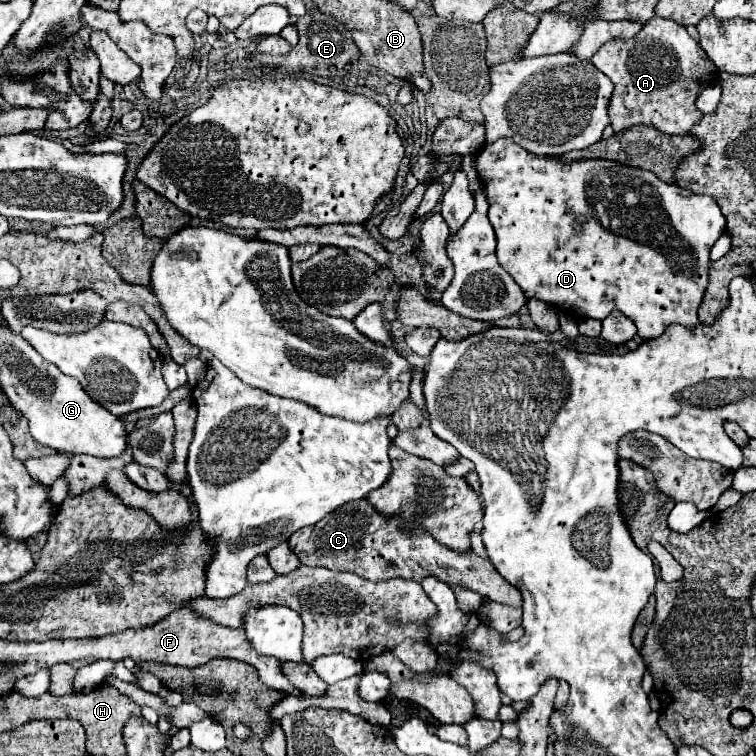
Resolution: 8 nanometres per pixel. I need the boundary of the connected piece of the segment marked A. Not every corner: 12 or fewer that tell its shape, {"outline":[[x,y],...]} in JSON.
{"outline":[[649,19],[591,63],[615,131],[687,135],[719,69],[687,29]]}

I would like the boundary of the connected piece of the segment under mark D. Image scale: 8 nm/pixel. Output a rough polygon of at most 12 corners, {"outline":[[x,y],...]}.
{"outline":[[477,151],[525,297],[697,325],[725,217],[651,171]]}

